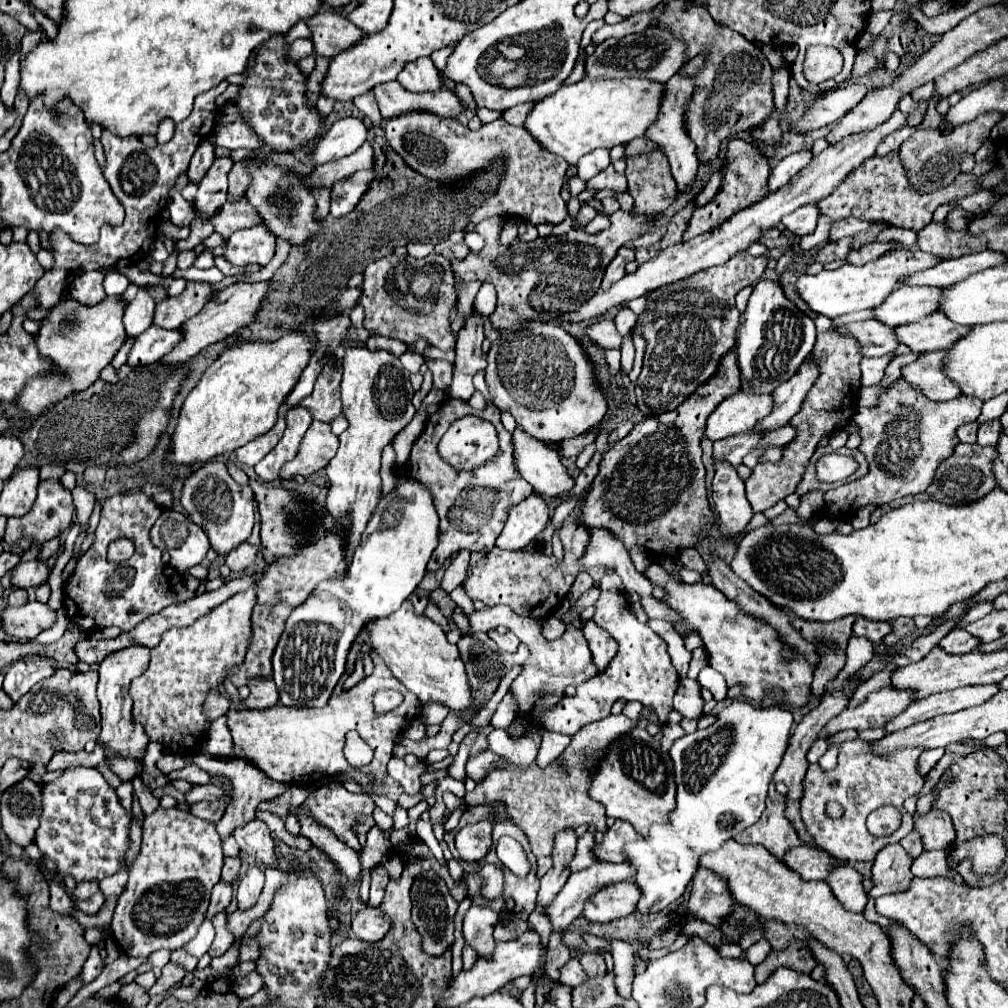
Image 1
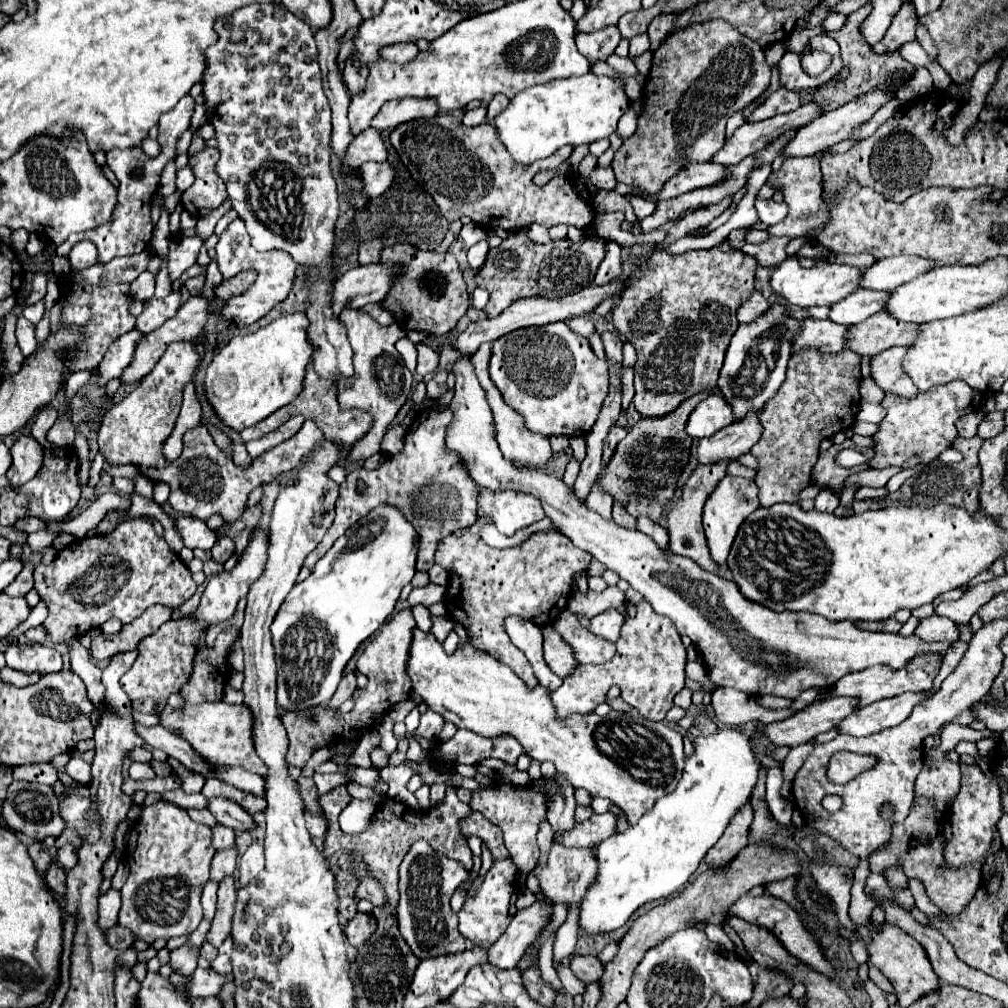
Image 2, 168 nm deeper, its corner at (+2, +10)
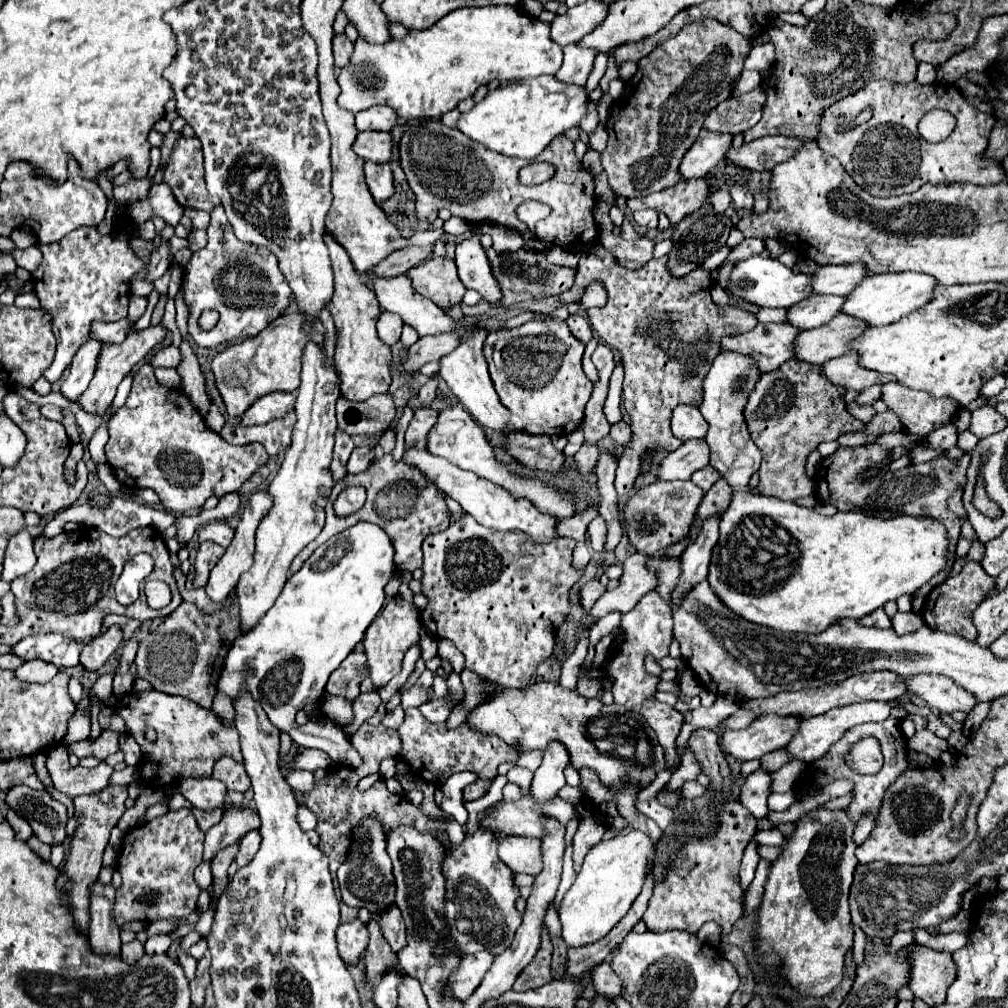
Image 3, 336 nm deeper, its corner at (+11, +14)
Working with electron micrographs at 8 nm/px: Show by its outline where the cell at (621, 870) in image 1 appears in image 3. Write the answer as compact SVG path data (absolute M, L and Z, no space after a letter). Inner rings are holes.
M476 952L472 956L464 956L458 972L450 976L450 988L452 994L460 1000L466 1000L476 986L480 986L480 980L484 980L488 968L492 966L494 956L490 952Z

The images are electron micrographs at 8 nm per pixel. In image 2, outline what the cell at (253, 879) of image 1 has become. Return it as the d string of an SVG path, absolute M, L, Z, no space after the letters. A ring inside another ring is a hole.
M253 842L239 860L239 884L245 886L249 880L253 880L253 876L257 876L263 870L263 866L265 866L263 846Z

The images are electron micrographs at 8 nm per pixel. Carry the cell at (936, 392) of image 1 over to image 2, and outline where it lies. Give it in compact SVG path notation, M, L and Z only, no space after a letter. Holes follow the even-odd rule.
M889 348L871 358L871 378L883 392L893 392L899 396L917 396L917 388L905 372L901 372L901 356L905 356L905 348Z

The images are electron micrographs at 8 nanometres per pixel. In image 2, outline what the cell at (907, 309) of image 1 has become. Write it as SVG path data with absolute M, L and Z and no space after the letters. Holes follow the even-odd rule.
M855 290L847 298L835 302L831 306L831 312L827 320L835 324L857 324L861 320L867 320L873 316L873 312L881 312L881 300L885 300L889 292L861 292Z

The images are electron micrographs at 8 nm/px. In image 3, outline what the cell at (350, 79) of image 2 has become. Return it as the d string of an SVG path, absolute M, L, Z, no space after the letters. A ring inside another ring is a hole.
M344 34L334 36L334 62L336 62L336 68L344 68L350 62L352 52L354 52L354 42L350 42Z

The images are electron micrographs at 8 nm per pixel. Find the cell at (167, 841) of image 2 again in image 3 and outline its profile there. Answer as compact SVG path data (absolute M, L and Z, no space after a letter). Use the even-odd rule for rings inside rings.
M192 810L166 812L150 822L134 826L126 832L120 846L116 870L122 874L122 886L116 890L114 920L118 926L138 920L156 922L166 918L182 918L196 910L200 888L192 874L202 862L204 832L200 832Z

